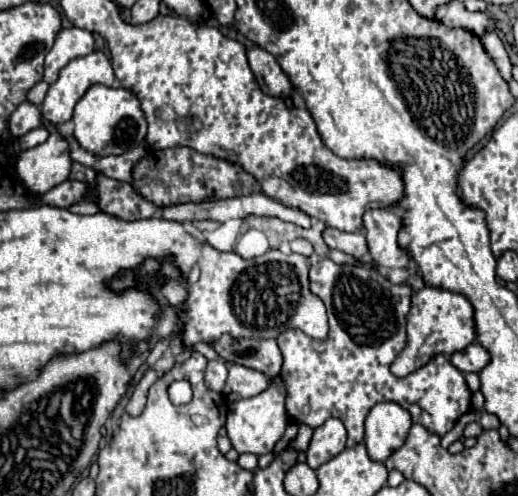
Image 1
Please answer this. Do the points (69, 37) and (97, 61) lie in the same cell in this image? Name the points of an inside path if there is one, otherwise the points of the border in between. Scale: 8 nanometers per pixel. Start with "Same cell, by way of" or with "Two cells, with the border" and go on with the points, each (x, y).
Two cells, with the border (49, 85), (54, 84), (58, 80), (58, 76), (64, 66), (67, 66), (76, 58), (88, 56), (88, 54), (95, 52), (97, 47)

